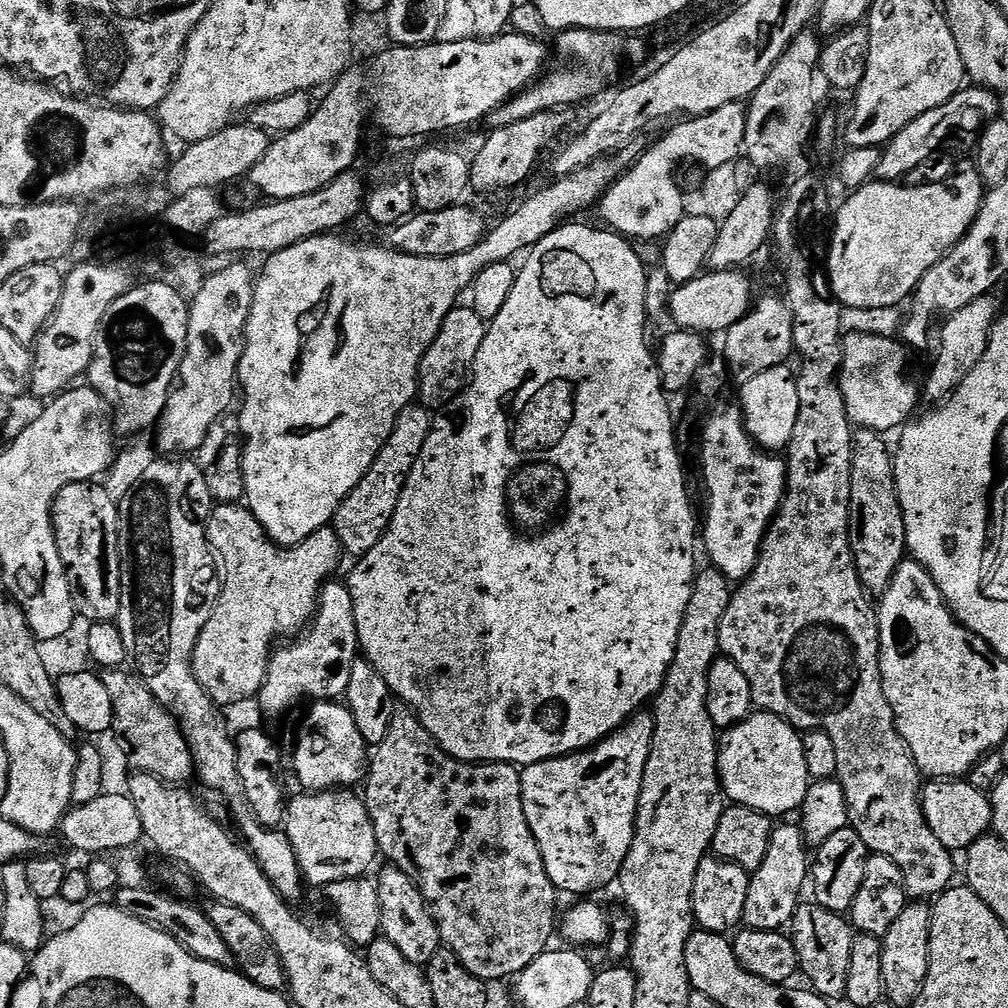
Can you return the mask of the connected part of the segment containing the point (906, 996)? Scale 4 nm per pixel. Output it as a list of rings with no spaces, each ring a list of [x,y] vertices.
[[[909,902],[882,937],[882,978],[887,999],[893,1005],[915,1005],[920,987],[926,982],[931,921],[932,913],[927,903]]]

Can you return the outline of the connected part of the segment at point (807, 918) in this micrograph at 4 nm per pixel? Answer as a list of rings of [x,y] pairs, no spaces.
[[[804,902],[795,912],[790,930],[799,954],[801,969],[806,970],[813,991],[834,1002],[838,998],[843,999],[855,936],[851,923],[843,915],[831,912],[815,902]]]

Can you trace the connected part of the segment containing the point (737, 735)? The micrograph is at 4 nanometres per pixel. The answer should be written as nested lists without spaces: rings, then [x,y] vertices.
[[[753,711],[739,724],[728,728],[718,740],[716,765],[720,771],[720,787],[733,805],[758,810],[773,818],[784,816],[787,812],[795,813],[808,793],[810,777],[801,733],[773,712]]]

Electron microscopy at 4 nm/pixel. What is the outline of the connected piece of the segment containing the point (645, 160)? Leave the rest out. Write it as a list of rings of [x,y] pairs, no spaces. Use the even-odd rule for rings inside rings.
[[[737,102],[722,106],[707,116],[677,123],[680,125],[670,129],[653,148],[641,151],[632,167],[604,191],[598,201],[603,223],[611,231],[633,241],[667,237],[685,216],[682,210],[684,192],[676,181],[676,163],[697,160],[704,170],[711,170],[741,159],[747,121],[745,105]]]

